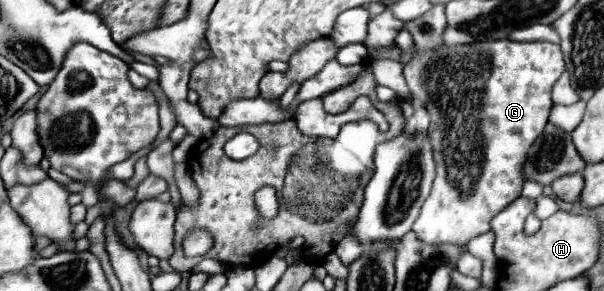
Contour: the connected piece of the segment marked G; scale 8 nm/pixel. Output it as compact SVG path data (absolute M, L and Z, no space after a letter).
M489 40L459 46L443 46L439 52L427 52L427 56L413 54L405 64L405 80L413 98L421 100L429 114L429 136L435 148L437 178L425 204L421 206L419 220L411 226L417 240L425 244L467 244L471 238L489 232L491 220L505 206L509 206L523 186L523 160L527 148L543 132L551 102L551 88L559 80L565 68L559 44L551 42L513 42L513 40Z

